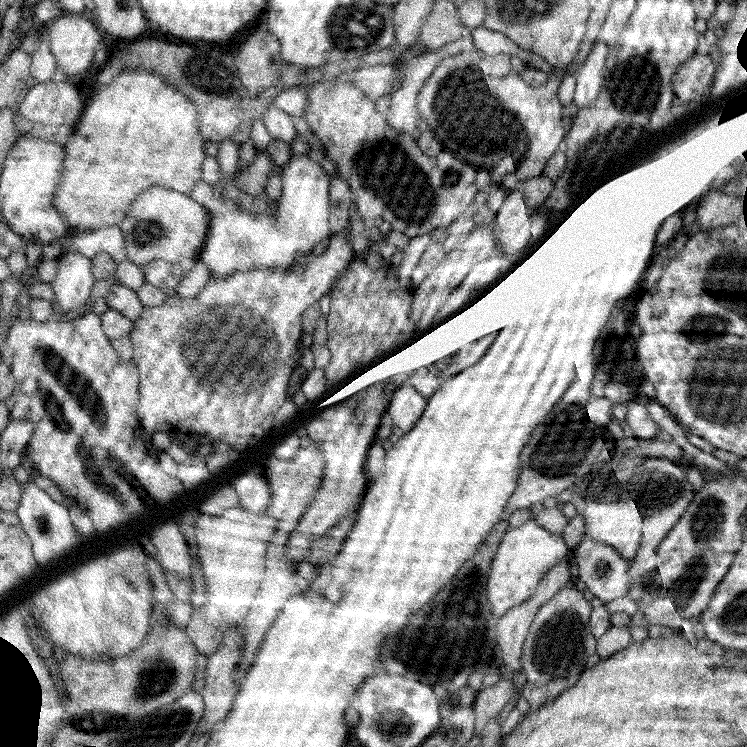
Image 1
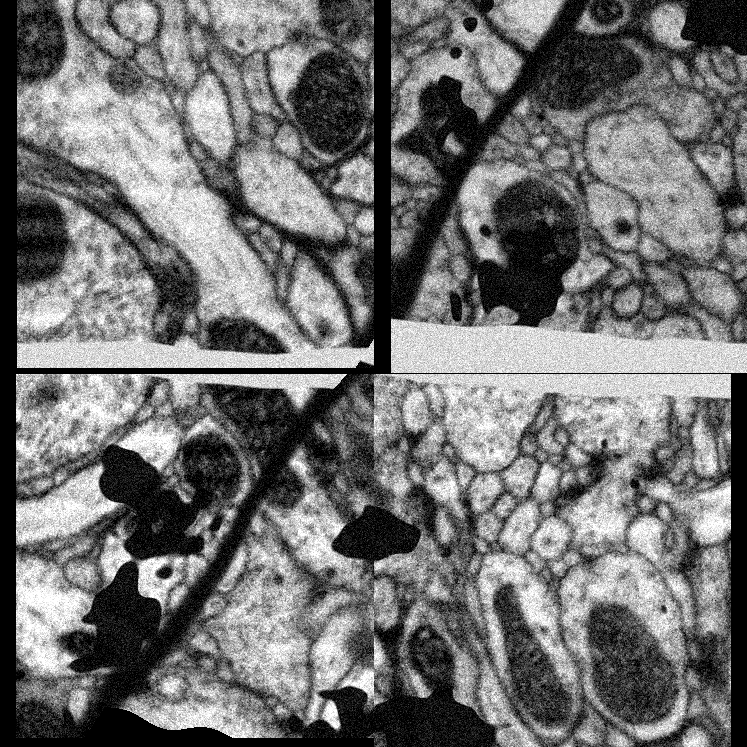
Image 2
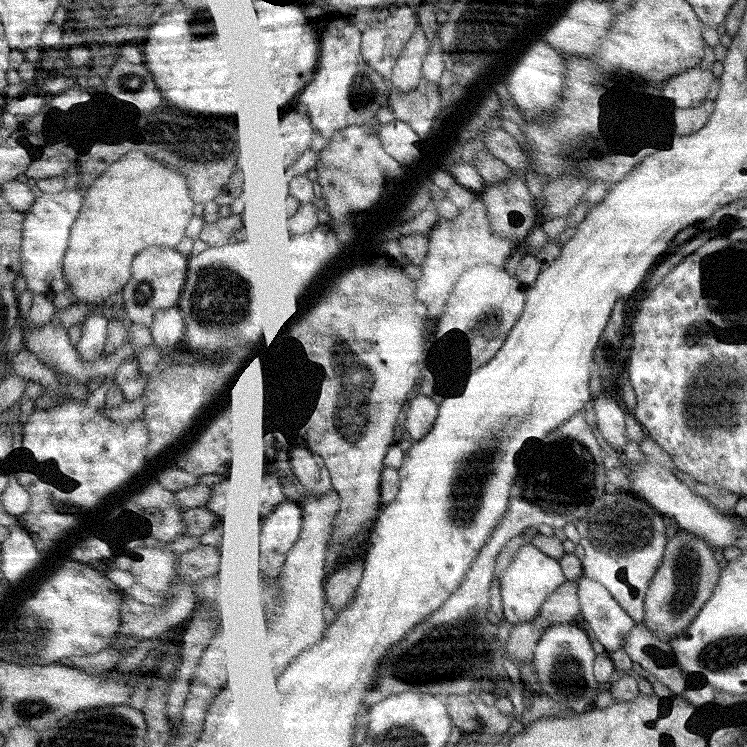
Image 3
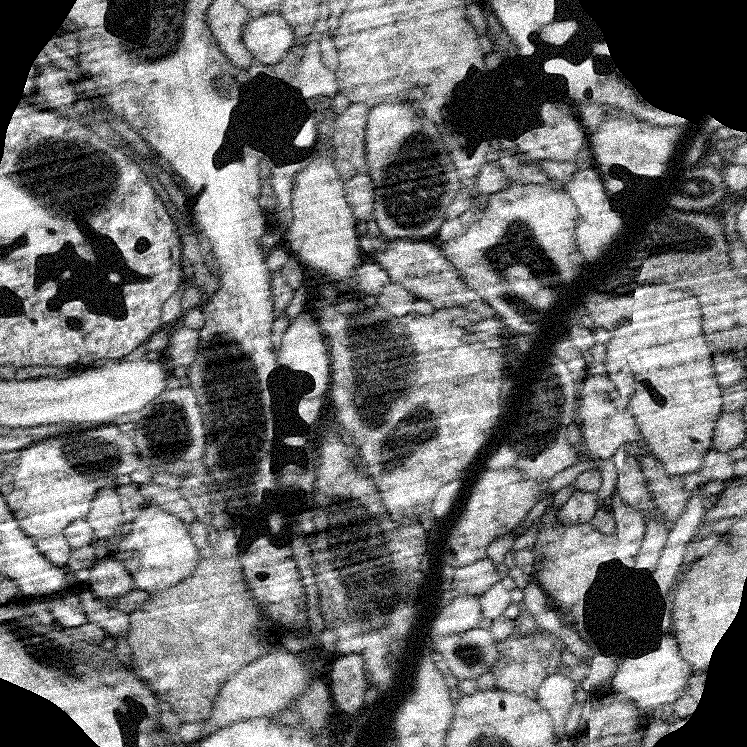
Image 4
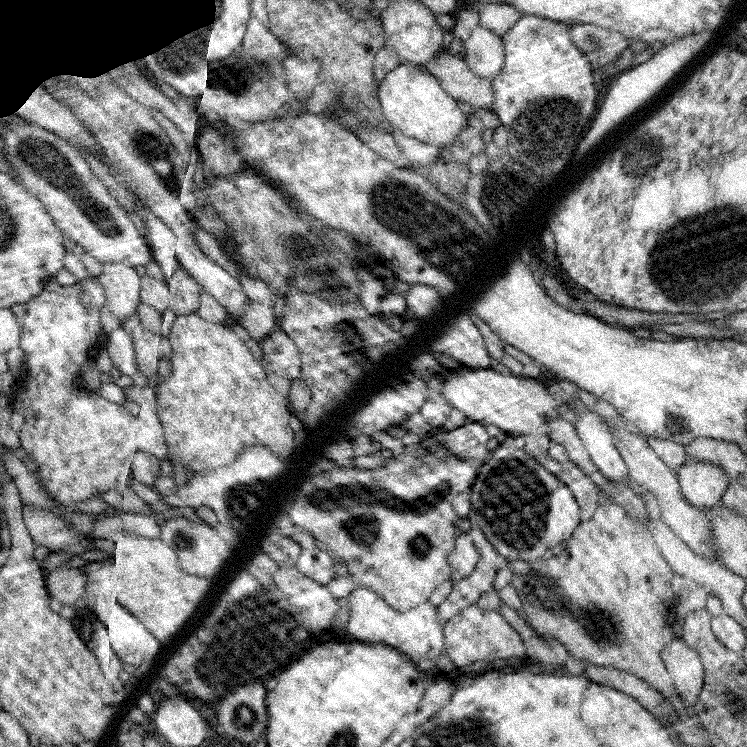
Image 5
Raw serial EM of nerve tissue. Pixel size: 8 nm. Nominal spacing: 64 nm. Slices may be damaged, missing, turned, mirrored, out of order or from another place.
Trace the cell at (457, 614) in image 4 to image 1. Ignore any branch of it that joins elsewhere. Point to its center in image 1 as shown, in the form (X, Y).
(168, 542)

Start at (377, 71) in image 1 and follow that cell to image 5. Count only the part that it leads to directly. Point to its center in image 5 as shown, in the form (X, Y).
(462, 560)

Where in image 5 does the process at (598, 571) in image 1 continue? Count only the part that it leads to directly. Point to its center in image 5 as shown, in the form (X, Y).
(482, 50)

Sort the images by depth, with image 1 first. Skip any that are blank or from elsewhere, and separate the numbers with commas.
1, 3, 5, 2, 4

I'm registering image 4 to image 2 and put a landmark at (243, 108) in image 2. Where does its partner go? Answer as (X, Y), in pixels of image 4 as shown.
(330, 150)

